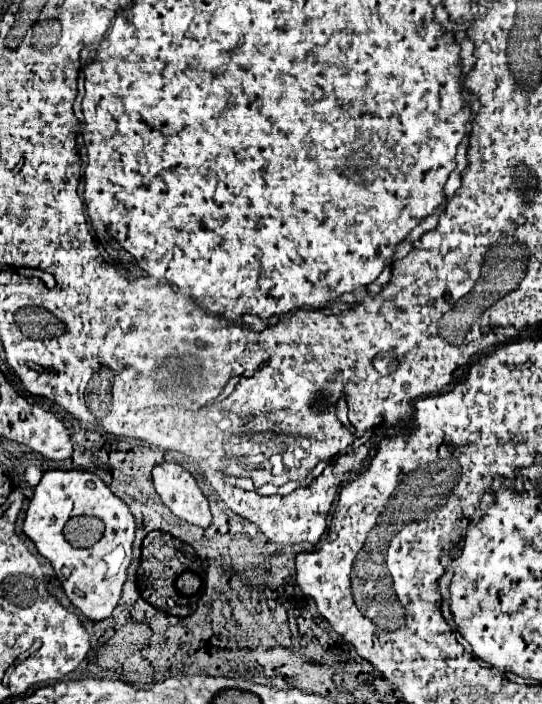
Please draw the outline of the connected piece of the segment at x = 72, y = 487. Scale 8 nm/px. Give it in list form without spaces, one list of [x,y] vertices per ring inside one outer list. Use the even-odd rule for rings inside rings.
[[[49,470],[35,488],[23,520],[23,532],[35,542],[39,554],[51,562],[57,580],[61,582],[71,604],[89,620],[99,622],[115,610],[125,570],[131,562],[131,542],[135,538],[135,520],[127,504],[119,500],[103,482],[91,472],[79,470]],[[95,516],[105,524],[103,538],[95,548],[79,550],[63,538],[63,526],[69,518]]]

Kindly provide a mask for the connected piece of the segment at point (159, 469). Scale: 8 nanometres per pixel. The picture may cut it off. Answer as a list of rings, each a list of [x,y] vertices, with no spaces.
[[[163,462],[153,470],[153,486],[163,504],[181,520],[199,528],[209,528],[213,516],[209,512],[207,498],[199,490],[195,478],[179,464]]]

